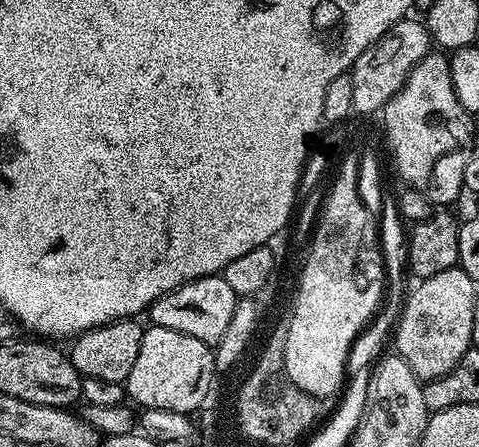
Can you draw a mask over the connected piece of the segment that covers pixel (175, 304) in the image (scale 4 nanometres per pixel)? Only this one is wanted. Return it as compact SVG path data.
M225 277L197 278L156 300L149 308L148 317L153 325L172 328L172 332L184 332L184 336L196 336L207 346L217 347L232 321L236 295L228 288Z

